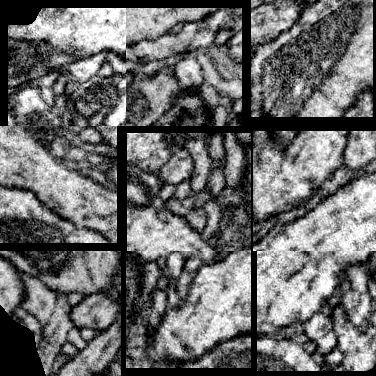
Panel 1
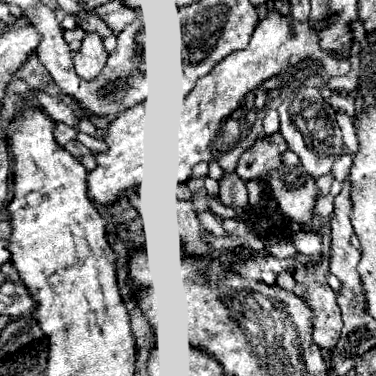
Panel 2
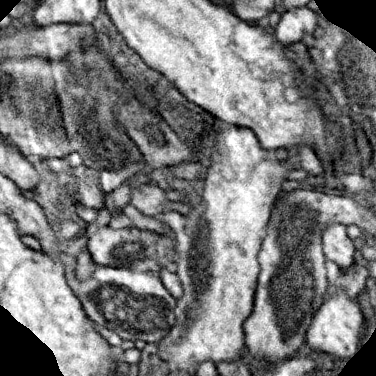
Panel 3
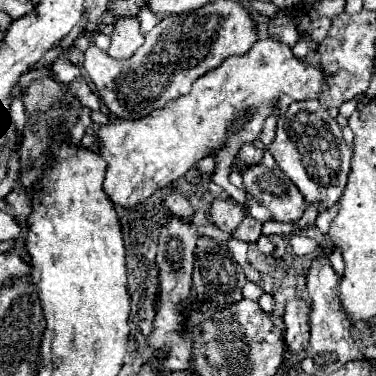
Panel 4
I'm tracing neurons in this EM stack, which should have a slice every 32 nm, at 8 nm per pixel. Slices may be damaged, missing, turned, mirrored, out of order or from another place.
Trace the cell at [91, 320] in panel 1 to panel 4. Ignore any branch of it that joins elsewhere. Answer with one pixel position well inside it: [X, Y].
[127, 39]

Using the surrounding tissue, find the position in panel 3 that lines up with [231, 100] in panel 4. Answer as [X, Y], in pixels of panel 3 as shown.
[220, 280]

